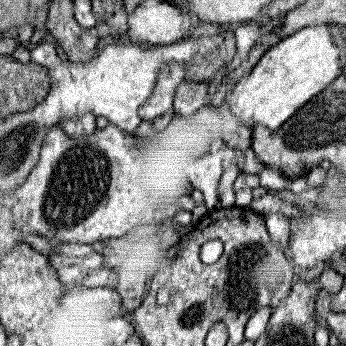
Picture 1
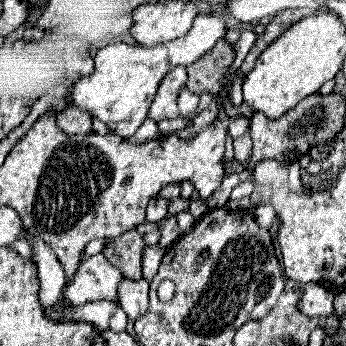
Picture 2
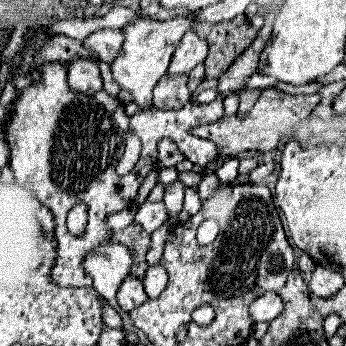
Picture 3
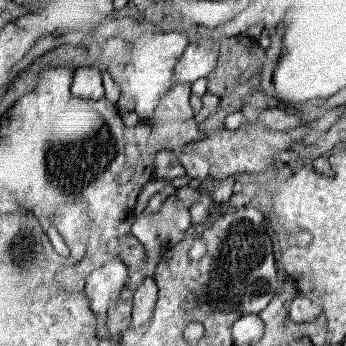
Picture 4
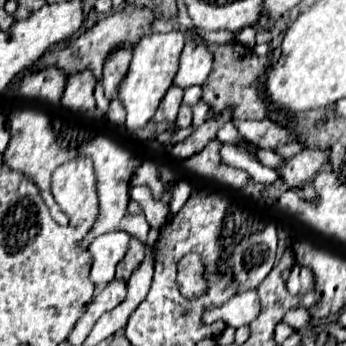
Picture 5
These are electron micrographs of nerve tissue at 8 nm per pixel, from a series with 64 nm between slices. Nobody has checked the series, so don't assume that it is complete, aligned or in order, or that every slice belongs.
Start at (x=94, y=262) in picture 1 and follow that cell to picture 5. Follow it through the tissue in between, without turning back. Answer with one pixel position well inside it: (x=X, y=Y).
(x=111, y=249)

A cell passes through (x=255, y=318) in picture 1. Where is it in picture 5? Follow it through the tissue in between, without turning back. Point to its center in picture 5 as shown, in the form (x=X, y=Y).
(x=243, y=310)

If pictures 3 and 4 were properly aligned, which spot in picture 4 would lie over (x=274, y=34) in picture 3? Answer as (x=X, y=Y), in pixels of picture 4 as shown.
(x=281, y=52)

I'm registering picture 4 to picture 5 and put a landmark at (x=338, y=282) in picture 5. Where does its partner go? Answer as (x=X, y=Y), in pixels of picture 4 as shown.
(x=338, y=314)

